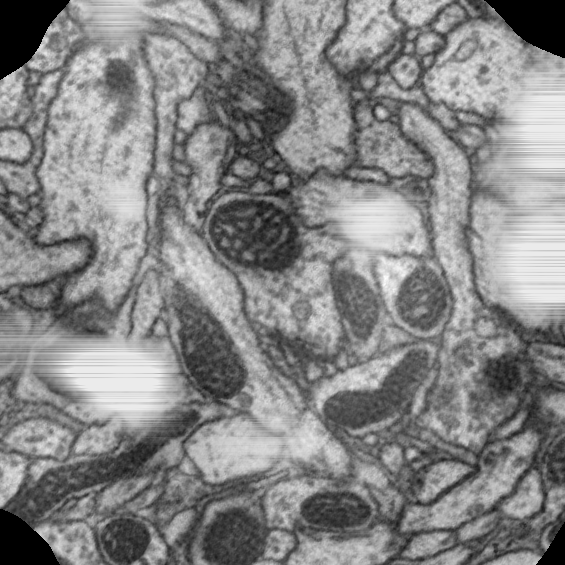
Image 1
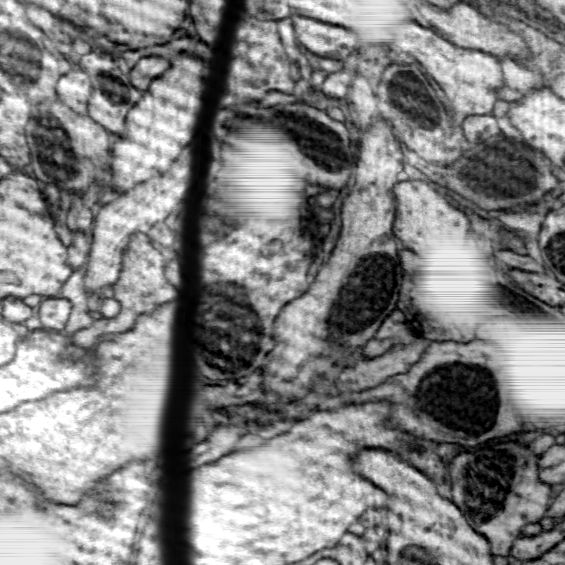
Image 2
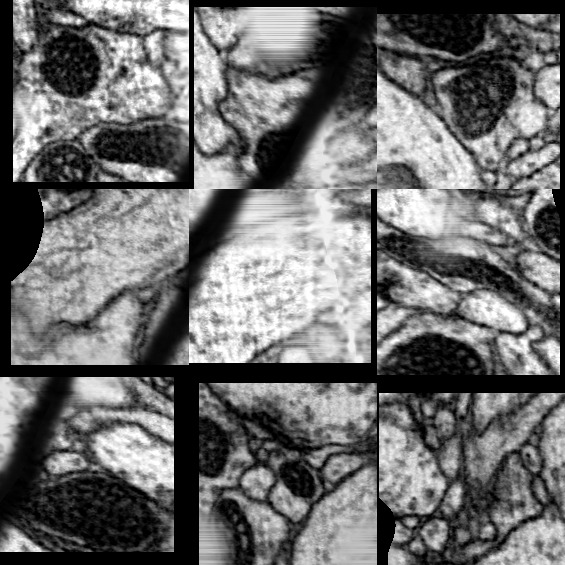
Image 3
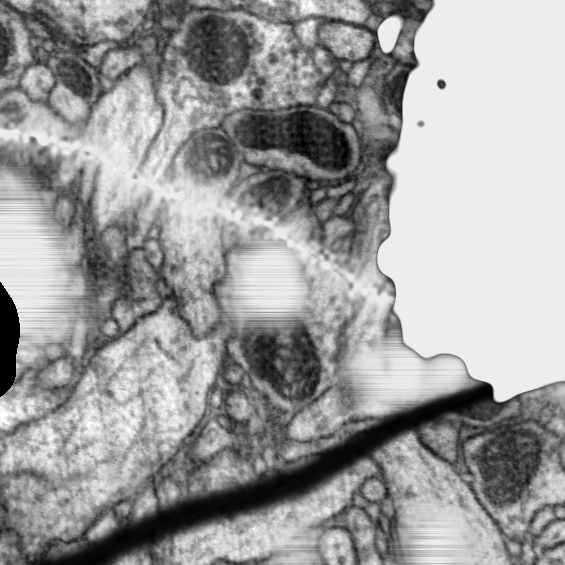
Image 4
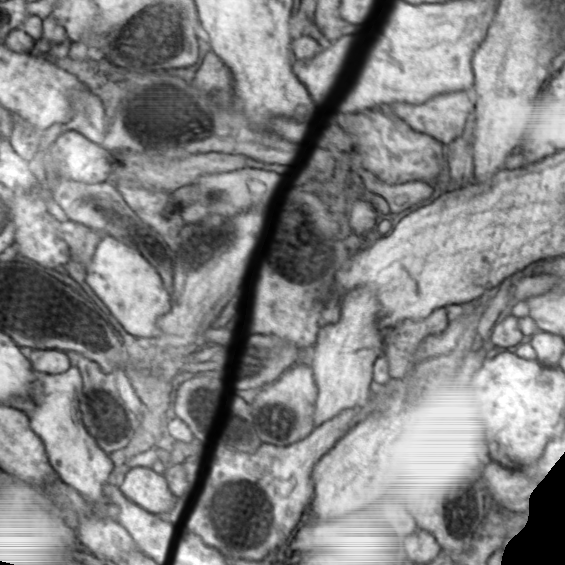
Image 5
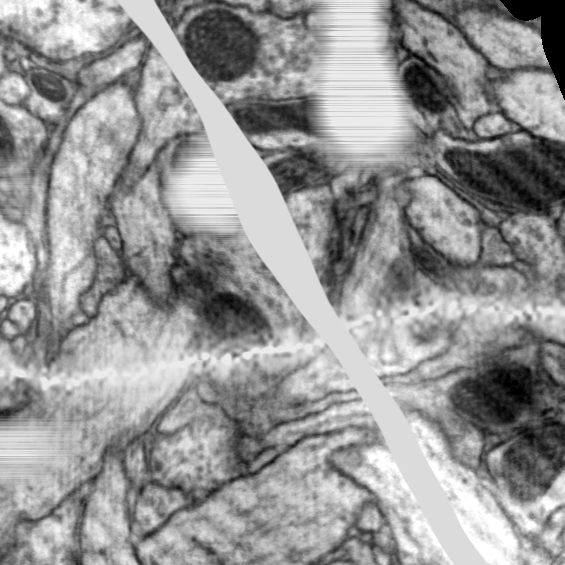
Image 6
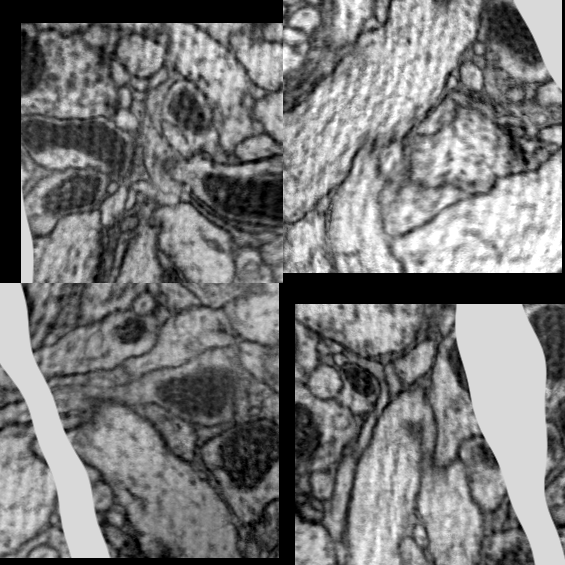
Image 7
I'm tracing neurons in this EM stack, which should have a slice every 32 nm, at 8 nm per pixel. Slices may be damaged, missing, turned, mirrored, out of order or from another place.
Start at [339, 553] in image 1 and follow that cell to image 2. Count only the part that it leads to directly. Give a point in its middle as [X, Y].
[470, 79]

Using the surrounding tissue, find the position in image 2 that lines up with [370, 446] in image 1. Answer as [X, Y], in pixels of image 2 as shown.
[342, 112]

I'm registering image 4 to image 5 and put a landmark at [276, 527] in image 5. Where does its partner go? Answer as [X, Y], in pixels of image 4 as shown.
[178, 49]

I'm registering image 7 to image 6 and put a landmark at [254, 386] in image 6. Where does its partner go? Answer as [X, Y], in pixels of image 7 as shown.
[507, 95]

